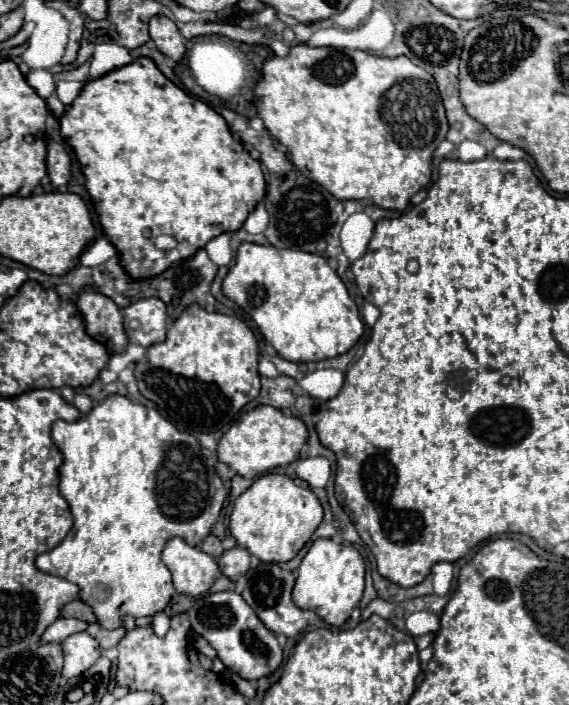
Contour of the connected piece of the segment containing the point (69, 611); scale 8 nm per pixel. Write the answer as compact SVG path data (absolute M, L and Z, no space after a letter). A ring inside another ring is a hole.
M74 600L70 604L66 604L62 608L62 616L64 618L78 618L78 620L86 620L86 622L96 622L96 616L94 616L94 610L82 602L82 600Z

